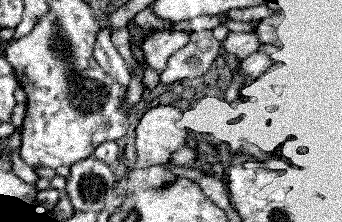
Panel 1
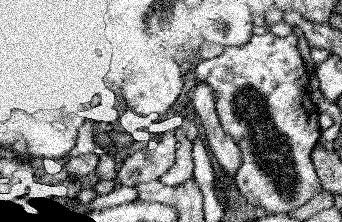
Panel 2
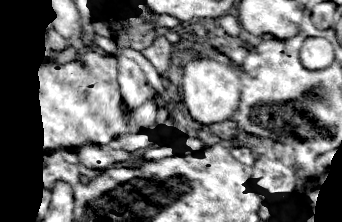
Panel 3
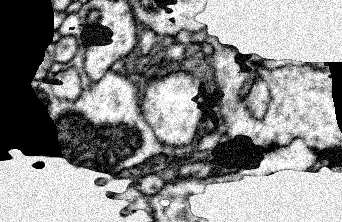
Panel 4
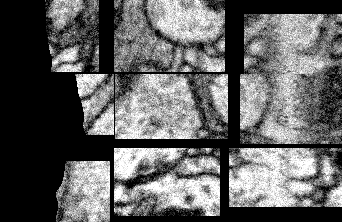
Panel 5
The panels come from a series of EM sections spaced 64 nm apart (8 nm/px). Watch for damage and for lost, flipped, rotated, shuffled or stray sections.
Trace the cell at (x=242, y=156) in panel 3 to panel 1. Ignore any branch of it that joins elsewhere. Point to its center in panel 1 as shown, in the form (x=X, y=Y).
(x=108, y=151)

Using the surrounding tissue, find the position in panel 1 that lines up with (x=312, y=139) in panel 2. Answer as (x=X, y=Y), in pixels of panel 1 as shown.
(x=18, y=47)

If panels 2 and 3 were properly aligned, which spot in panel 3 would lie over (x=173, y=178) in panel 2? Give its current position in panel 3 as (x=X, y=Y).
(x=120, y=105)

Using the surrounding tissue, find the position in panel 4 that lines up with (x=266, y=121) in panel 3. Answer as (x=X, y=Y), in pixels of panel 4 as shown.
(x=121, y=151)

